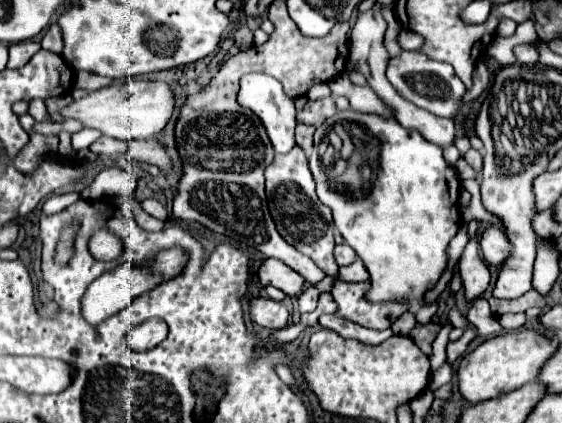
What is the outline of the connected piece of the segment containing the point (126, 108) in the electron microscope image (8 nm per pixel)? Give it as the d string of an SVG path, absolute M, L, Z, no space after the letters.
M126 80L108 88L96 90L82 100L74 100L62 110L64 118L78 118L86 128L102 130L110 138L118 140L146 140L162 132L174 114L174 90L170 84L156 80Z

